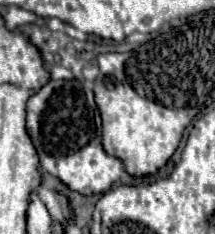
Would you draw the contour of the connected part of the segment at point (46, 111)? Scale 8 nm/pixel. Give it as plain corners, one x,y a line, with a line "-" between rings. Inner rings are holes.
50,80
28,100
26,130
38,152
42,168
48,174
52,174
54,178
58,178
60,182
64,182
70,190
80,192
84,196
108,192
112,188
112,184
118,182
124,172
122,162
104,152
102,142
100,142
100,126
102,126
102,120
100,120
100,112
94,102
94,96
86,94
82,82
78,82
78,80

